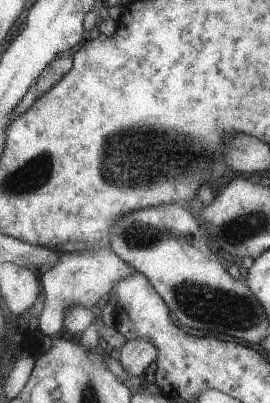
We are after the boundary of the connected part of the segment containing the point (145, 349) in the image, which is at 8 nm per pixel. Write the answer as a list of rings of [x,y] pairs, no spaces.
[[[142,337],[128,338],[122,347],[115,351],[115,358],[130,376],[138,376],[157,357],[157,348],[148,339]]]

